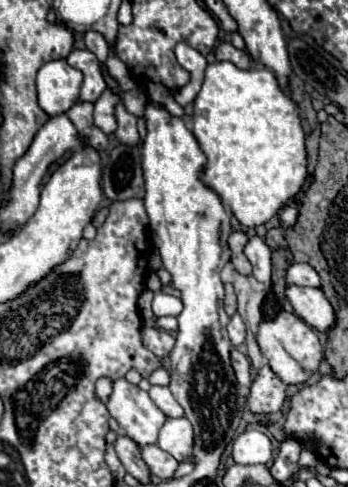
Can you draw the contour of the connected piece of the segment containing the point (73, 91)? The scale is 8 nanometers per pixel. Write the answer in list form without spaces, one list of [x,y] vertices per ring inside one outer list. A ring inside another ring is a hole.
[[[65,59],[45,63],[37,73],[39,107],[49,117],[67,113],[79,99],[81,83],[83,73],[67,65]]]

